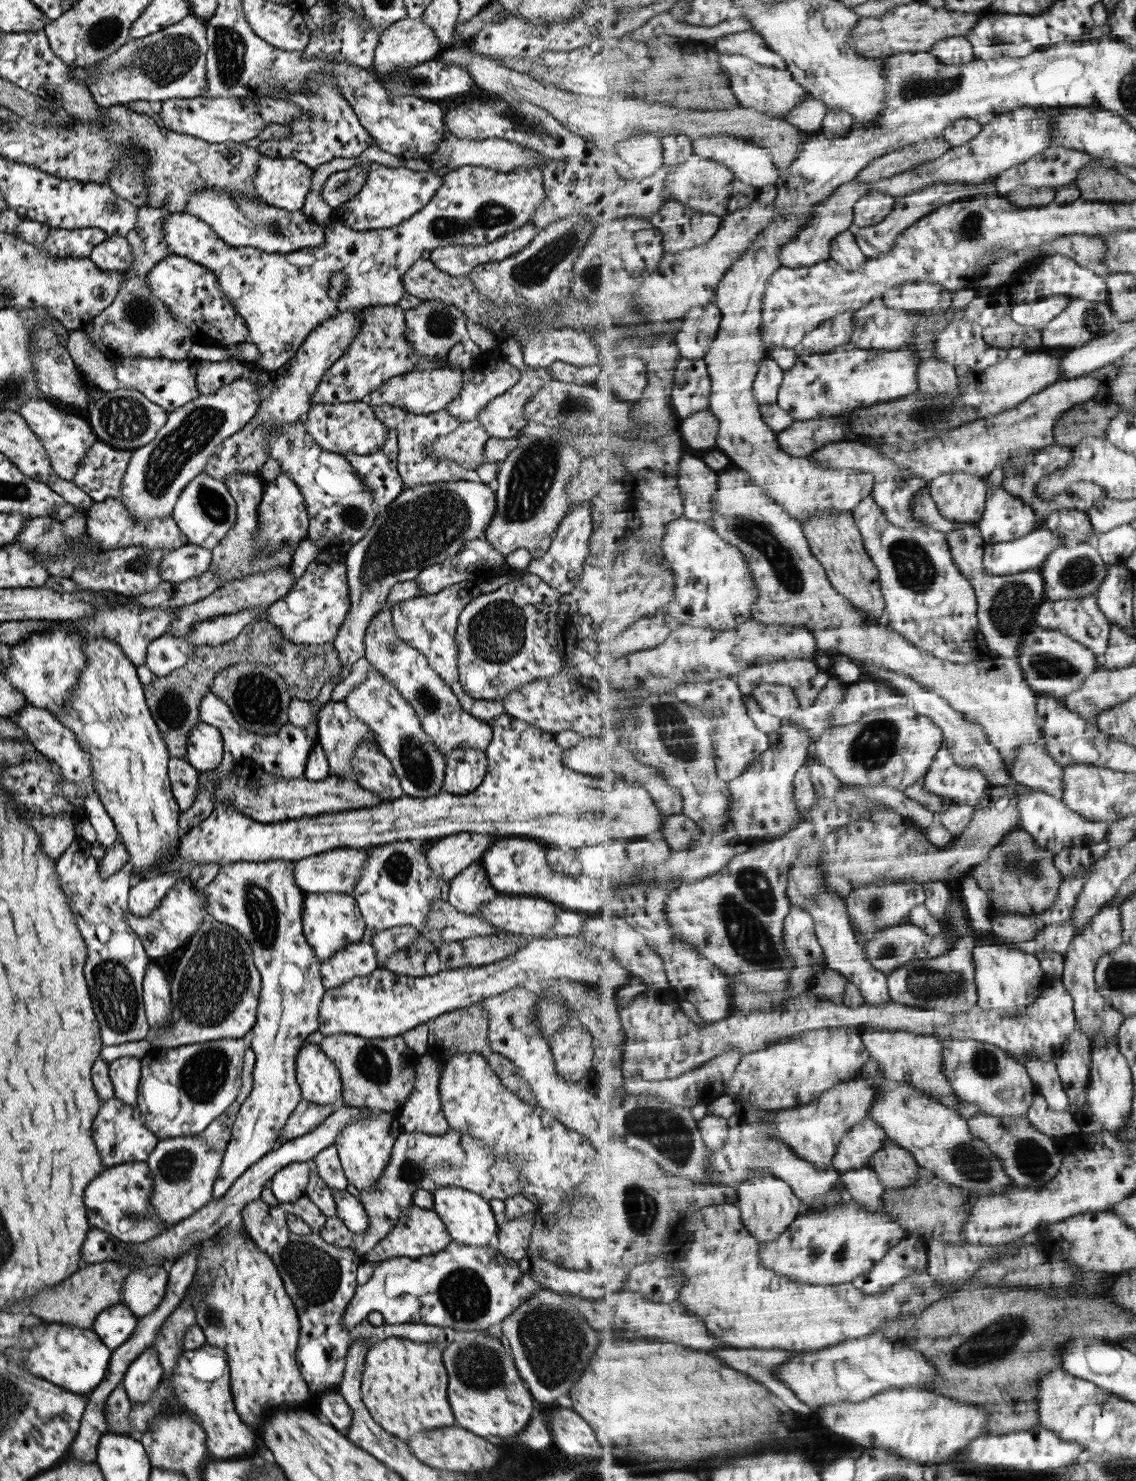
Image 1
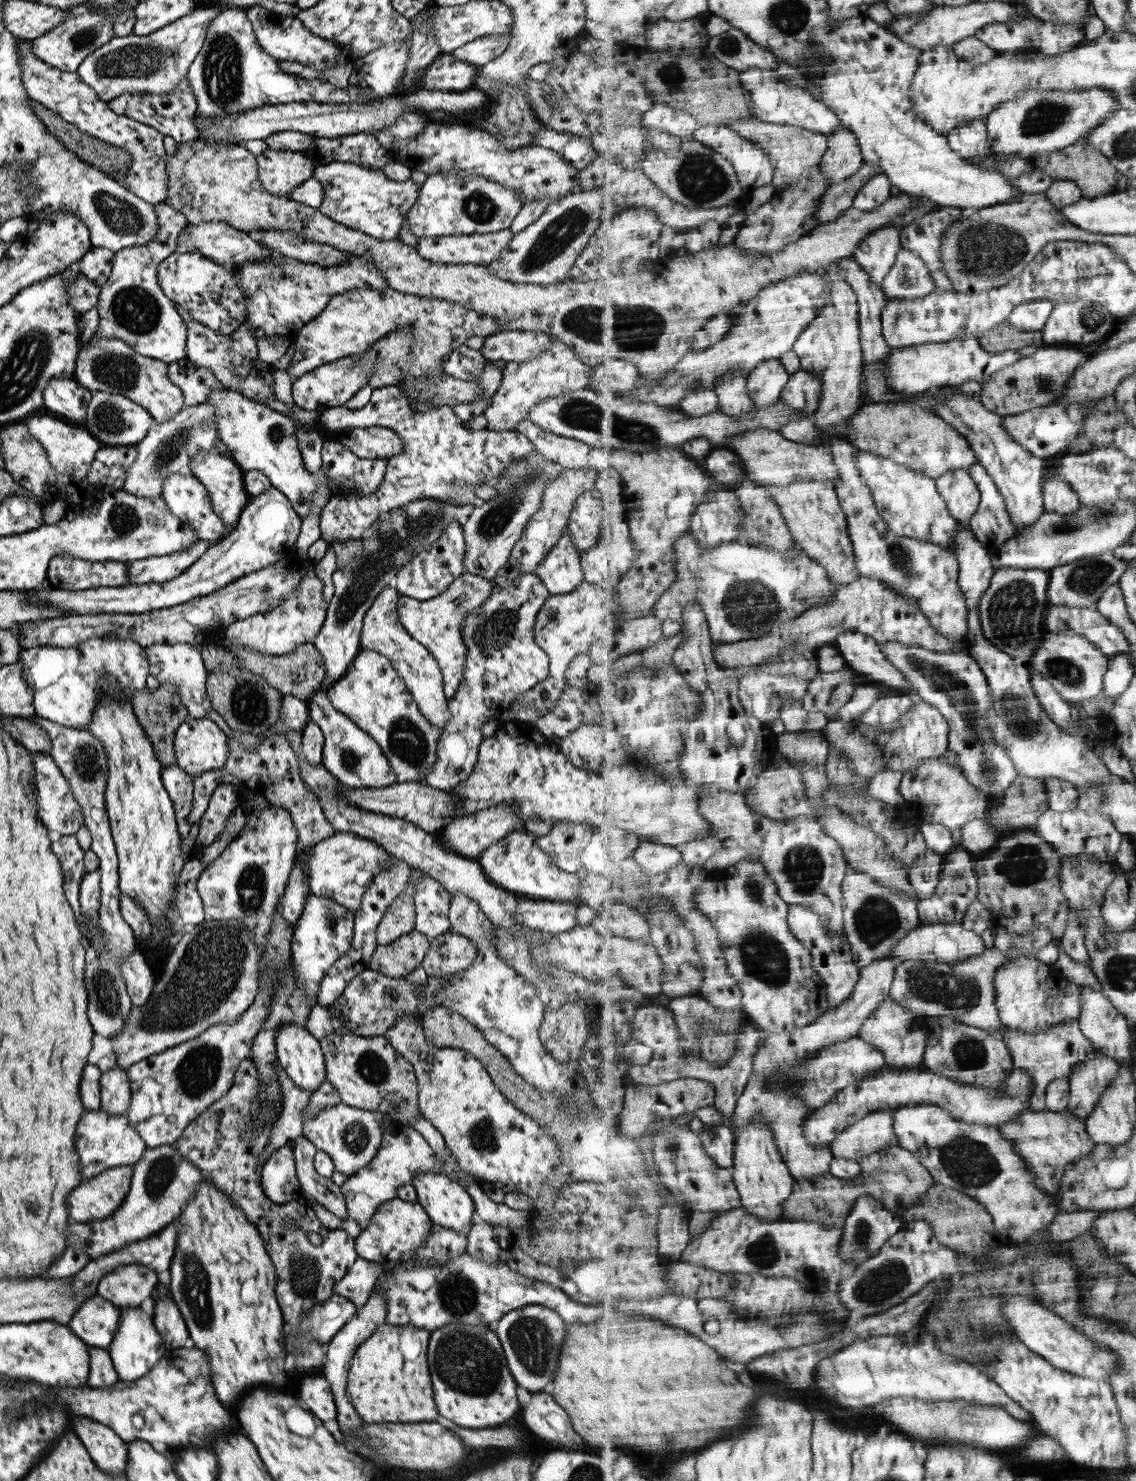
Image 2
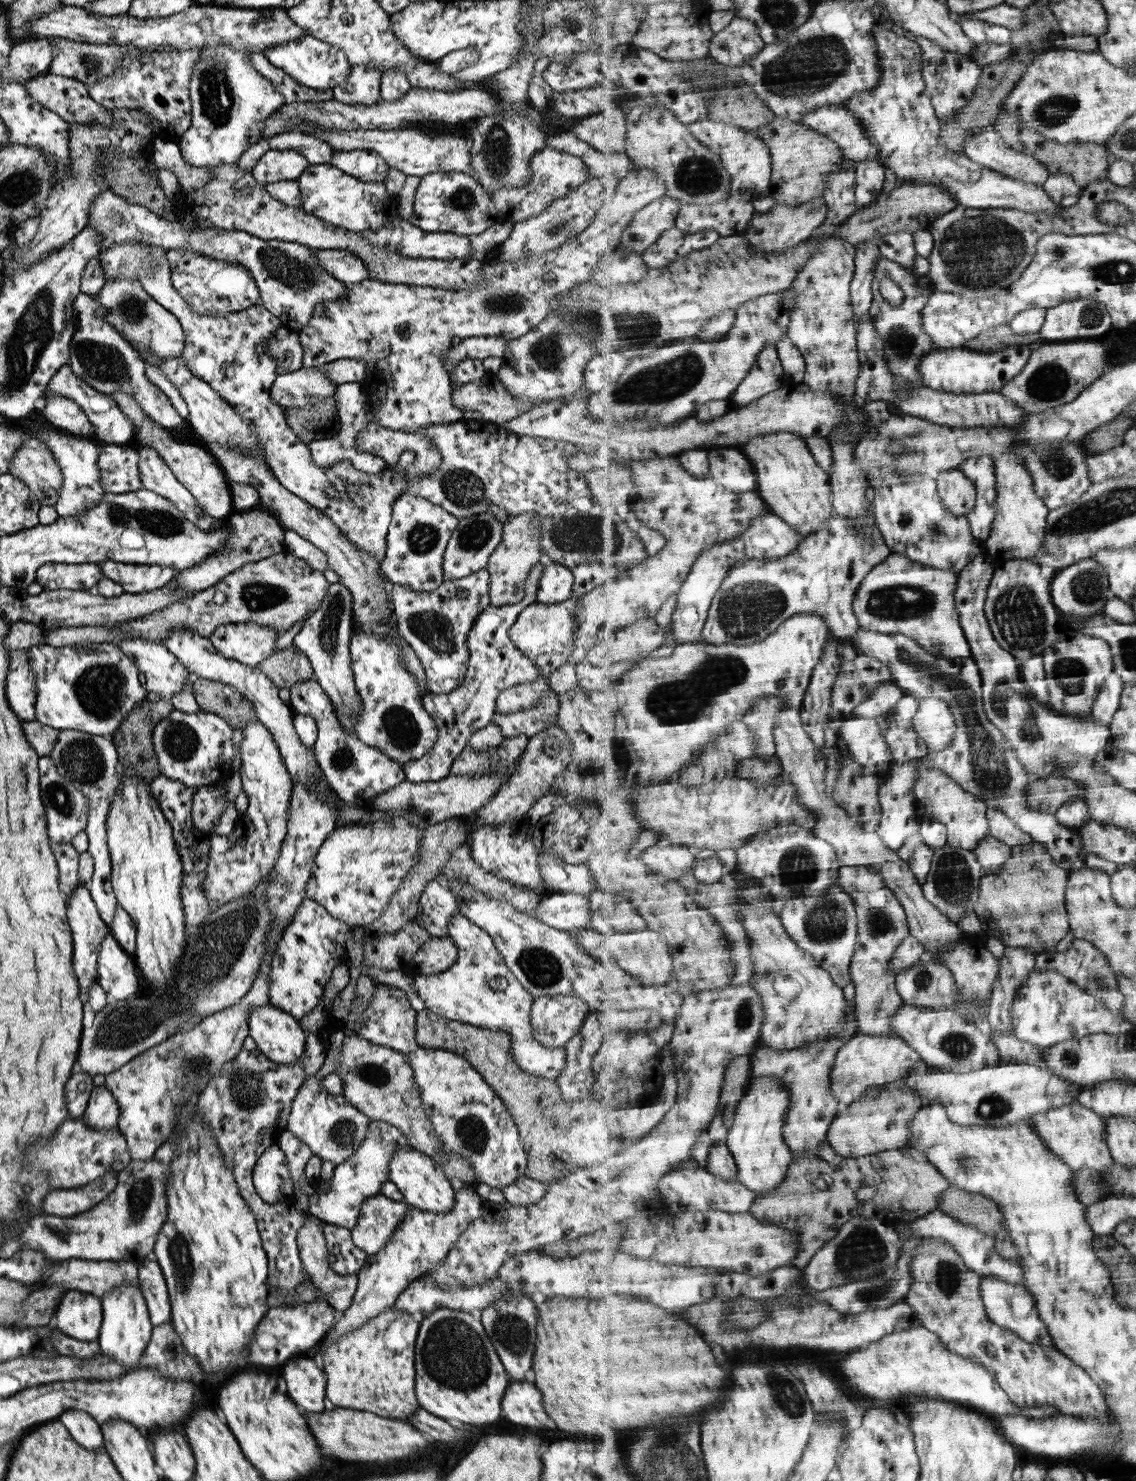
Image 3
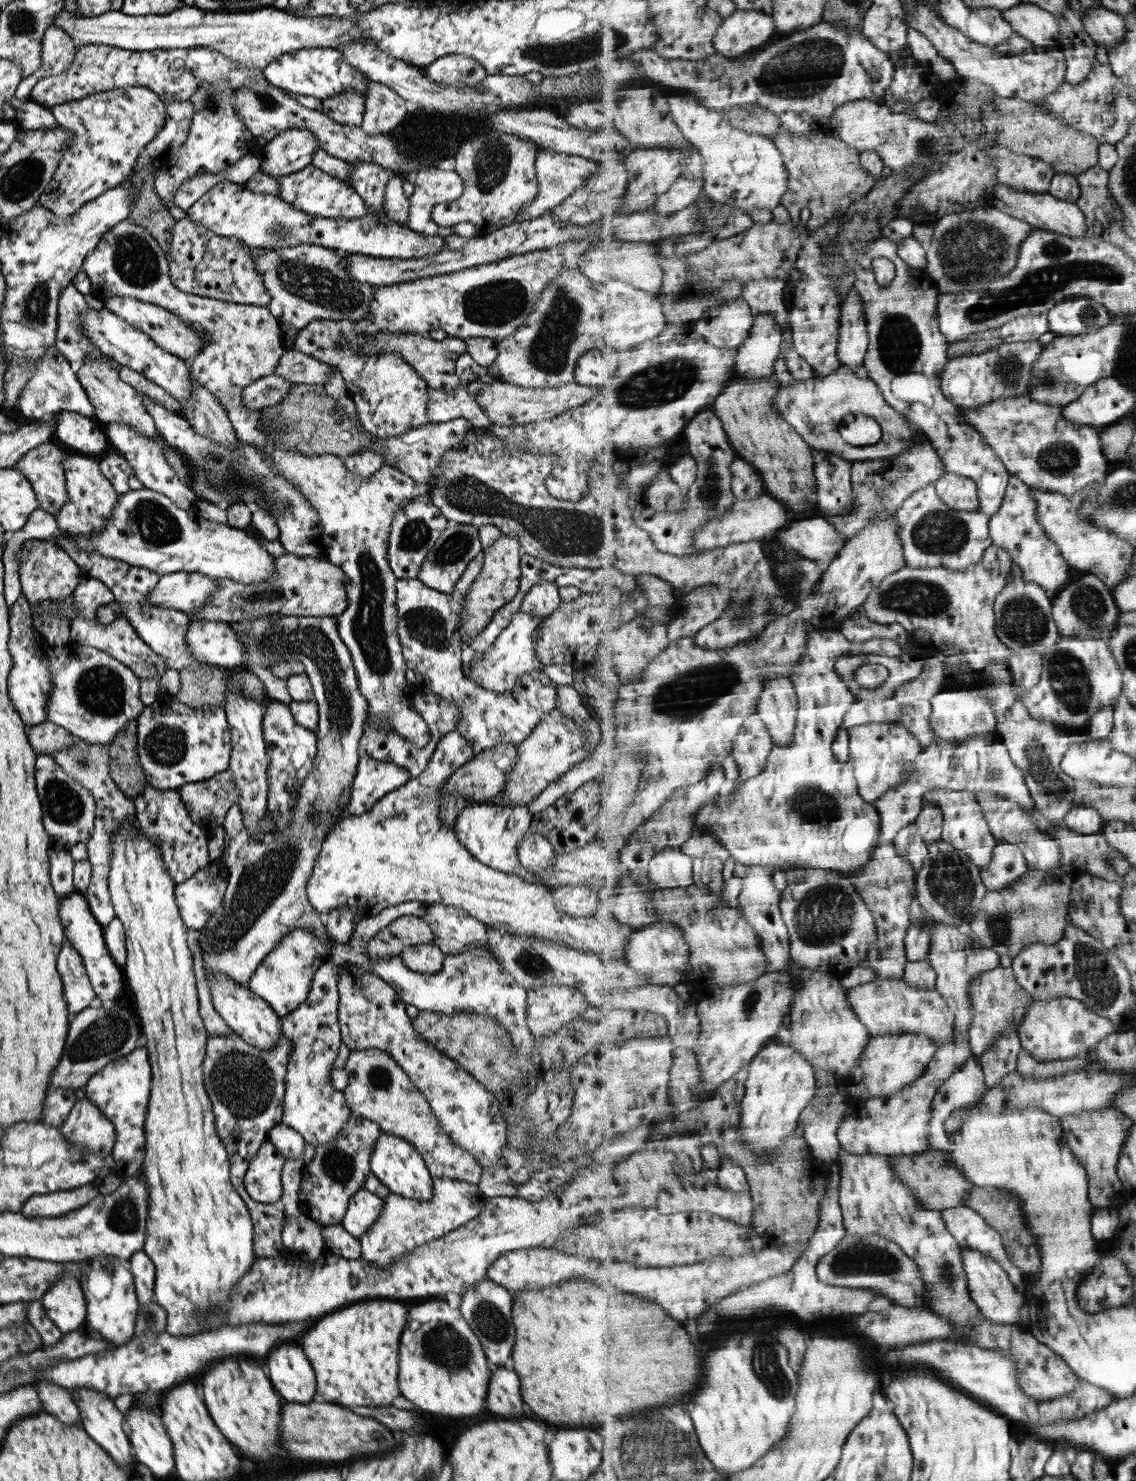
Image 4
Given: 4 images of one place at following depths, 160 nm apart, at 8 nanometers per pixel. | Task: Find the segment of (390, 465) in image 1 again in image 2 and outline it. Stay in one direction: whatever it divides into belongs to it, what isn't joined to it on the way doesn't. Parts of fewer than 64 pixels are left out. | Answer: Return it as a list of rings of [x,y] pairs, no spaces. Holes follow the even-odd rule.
[[[324,440],[320,454],[320,470],[340,496],[369,496],[385,476],[386,459],[359,458],[335,440]]]

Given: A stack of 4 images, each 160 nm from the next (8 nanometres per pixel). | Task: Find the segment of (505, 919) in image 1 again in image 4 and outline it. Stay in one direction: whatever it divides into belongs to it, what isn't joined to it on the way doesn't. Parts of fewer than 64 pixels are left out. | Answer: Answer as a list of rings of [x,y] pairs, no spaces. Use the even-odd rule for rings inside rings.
[[[563,885],[551,893],[557,908],[570,917],[588,917],[601,909],[600,893],[588,887]]]

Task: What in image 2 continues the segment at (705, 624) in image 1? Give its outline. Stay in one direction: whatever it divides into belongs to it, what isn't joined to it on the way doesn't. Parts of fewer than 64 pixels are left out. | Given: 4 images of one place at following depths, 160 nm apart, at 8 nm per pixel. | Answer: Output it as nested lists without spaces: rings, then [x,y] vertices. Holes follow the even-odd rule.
[[[689,530],[675,543],[675,552],[678,581],[659,599],[653,615],[662,621],[684,622],[687,606],[699,604],[715,643],[761,638],[775,626],[829,603],[841,587],[831,580],[825,566],[804,551],[791,556],[743,543],[724,543],[715,549],[703,549],[693,530]]]

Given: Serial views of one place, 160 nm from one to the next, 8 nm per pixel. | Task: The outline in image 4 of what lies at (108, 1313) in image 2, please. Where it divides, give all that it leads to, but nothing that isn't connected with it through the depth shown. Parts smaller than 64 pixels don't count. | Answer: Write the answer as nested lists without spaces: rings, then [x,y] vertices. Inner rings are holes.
[[[63,1273],[39,1298],[47,1318],[62,1332],[77,1330],[85,1320],[86,1306],[79,1283]]]

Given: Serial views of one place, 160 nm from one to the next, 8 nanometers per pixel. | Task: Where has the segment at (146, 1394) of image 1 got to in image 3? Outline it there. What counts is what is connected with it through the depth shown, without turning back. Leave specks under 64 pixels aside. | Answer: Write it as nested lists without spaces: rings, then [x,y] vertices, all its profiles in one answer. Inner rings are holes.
[[[121,1283],[114,1286],[112,1292],[104,1292],[100,1296],[100,1307],[102,1317],[96,1338],[100,1352],[114,1358],[114,1361],[120,1362],[127,1368],[131,1367],[132,1370],[135,1370],[134,1366],[150,1339],[152,1329],[152,1324],[148,1319],[147,1307],[140,1290],[135,1285]]]

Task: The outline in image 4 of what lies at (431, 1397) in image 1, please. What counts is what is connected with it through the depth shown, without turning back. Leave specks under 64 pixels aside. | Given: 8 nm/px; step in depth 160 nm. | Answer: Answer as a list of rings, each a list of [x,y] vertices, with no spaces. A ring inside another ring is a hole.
[[[364,1299],[318,1317],[297,1344],[315,1375],[315,1392],[325,1403],[389,1406],[399,1396],[398,1338],[406,1309],[396,1299]]]

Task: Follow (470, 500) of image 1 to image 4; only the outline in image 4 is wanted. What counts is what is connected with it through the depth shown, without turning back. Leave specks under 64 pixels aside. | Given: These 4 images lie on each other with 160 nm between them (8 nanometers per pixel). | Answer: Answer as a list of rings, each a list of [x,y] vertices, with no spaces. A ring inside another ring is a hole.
[[[267,616],[257,620],[241,620],[229,623],[229,628],[236,632],[237,638],[244,648],[243,667],[251,670],[256,661],[259,667],[269,669],[281,659],[294,659],[304,666],[308,676],[316,711],[318,714],[315,730],[315,758],[313,766],[302,780],[296,792],[296,801],[292,806],[292,821],[284,831],[264,833],[259,842],[254,842],[242,823],[239,807],[232,804],[226,812],[222,826],[224,827],[223,849],[220,857],[226,869],[226,889],[221,906],[206,920],[206,926],[199,931],[197,947],[199,947],[203,970],[206,974],[229,978],[231,982],[246,985],[253,970],[261,964],[277,943],[294,928],[306,928],[313,936],[320,938],[324,930],[324,916],[317,912],[305,894],[308,878],[311,876],[315,859],[319,854],[323,839],[336,821],[345,814],[344,808],[349,800],[349,791],[356,773],[356,764],[360,758],[359,740],[362,724],[368,714],[368,704],[359,692],[357,677],[352,667],[350,652],[341,642],[336,631],[336,617],[299,617],[299,616]]]

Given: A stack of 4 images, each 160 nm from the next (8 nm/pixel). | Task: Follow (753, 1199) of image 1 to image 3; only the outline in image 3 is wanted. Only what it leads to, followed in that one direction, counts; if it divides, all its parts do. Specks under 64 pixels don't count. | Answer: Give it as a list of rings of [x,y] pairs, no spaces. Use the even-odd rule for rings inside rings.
[[[759,1077],[751,1080],[746,1096],[739,1103],[733,1126],[729,1129],[726,1143],[738,1166],[741,1186],[749,1187],[757,1195],[771,1193],[786,1180],[788,1168],[796,1157],[787,1144],[784,1128],[790,1117],[792,1105],[789,1090],[777,1077]]]

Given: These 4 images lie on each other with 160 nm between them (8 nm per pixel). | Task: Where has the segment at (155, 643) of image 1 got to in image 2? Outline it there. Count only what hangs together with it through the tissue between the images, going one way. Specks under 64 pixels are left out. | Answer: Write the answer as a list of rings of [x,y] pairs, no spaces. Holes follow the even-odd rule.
[[[177,643],[174,645],[153,644],[144,649],[148,660],[148,674],[154,676],[159,685],[168,683],[176,687],[178,699],[183,703],[189,717],[203,718],[205,712],[212,709],[212,706],[206,695],[207,672],[196,647],[187,643]],[[275,733],[267,737],[253,751],[245,751],[241,747],[240,744],[229,738],[225,764],[219,770],[209,770],[209,772],[193,778],[192,805],[188,814],[190,824],[199,822],[215,787],[218,784],[227,783],[233,786],[244,784],[248,788],[259,791],[269,804],[285,807],[294,824],[296,842],[299,847],[312,846],[335,832],[323,816],[316,796],[302,783],[297,755],[295,755],[295,751],[291,751],[284,734]]]

